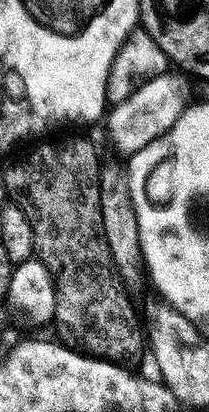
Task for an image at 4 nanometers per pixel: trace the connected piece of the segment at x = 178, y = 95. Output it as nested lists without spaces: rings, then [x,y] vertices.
[[[167,73],[152,77],[152,81],[142,85],[132,97],[128,97],[128,101],[115,103],[109,108],[104,124],[106,123],[113,141],[120,150],[126,151],[125,153],[133,153],[144,149],[144,145],[168,133],[168,129],[172,129],[172,125],[176,125],[178,118],[186,112],[188,106],[186,82],[188,79],[185,74],[174,74],[178,75]]]

